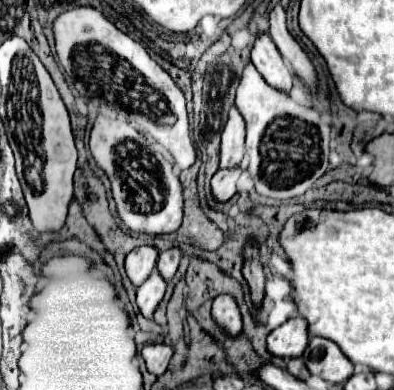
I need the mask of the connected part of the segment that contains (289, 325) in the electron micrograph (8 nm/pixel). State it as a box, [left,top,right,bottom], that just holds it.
[266,316,308,360]

